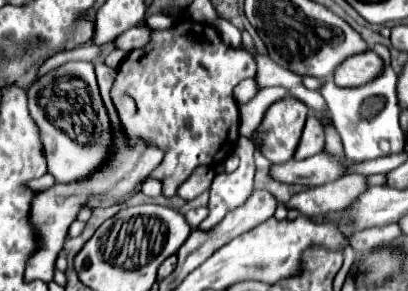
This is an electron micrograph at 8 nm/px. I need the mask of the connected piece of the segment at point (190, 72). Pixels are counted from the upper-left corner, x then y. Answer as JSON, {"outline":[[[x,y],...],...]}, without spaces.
{"outline":[[[184,18],[170,30],[154,30],[150,44],[144,48],[140,62],[122,62],[112,88],[112,100],[118,108],[120,122],[130,142],[146,138],[164,150],[162,164],[152,172],[154,178],[164,182],[164,196],[174,196],[178,186],[192,174],[200,164],[214,166],[226,160],[238,140],[238,104],[232,96],[234,86],[244,78],[256,76],[256,62],[246,50],[228,50],[220,40],[218,32],[209,24],[199,24]]]}

